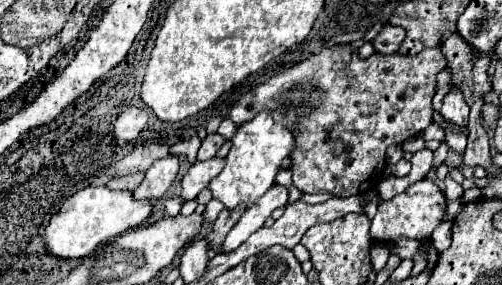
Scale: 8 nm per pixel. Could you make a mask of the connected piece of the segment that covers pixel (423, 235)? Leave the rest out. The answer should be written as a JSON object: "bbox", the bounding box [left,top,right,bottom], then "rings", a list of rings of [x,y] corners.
{"bbox":[371,178,447,242],"rings":[[[423,178],[415,184],[411,184],[411,188],[407,188],[403,194],[397,194],[395,198],[381,202],[379,210],[375,214],[375,218],[371,220],[371,238],[375,242],[391,242],[395,238],[415,238],[415,240],[429,240],[431,232],[443,222],[443,212],[445,212],[447,200],[441,194],[439,186],[433,184],[429,178]]]}

